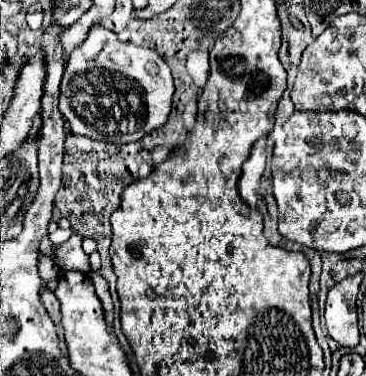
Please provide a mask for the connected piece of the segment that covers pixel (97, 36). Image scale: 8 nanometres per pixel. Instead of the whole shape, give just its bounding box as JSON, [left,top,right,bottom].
[60,25,174,143]

